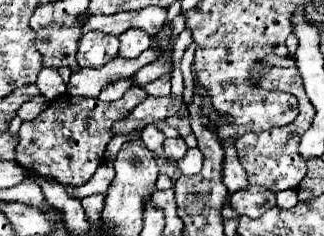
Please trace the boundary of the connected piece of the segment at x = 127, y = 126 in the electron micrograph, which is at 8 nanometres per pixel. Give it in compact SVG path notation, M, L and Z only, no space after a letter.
M169 94L169 96L163 96L163 98L149 96L139 106L135 106L129 112L129 116L117 120L117 124L111 128L111 134L113 136L133 134L133 132L137 132L139 128L143 128L151 122L165 120L165 118L173 116L181 106L183 106L183 96L177 96L177 94Z

